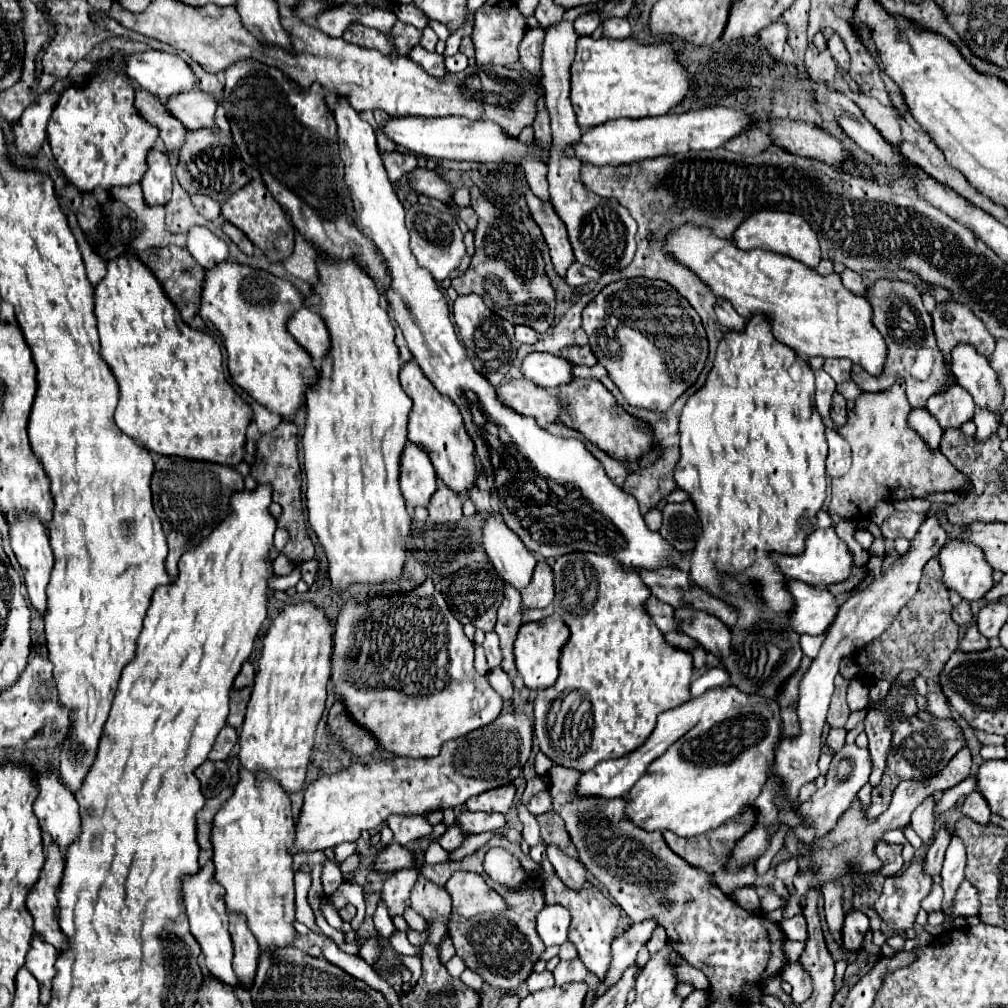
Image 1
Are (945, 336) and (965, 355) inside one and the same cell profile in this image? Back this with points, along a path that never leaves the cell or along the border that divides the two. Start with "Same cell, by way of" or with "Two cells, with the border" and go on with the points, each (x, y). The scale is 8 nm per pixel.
Two cells, with the border (957, 384), (955, 375), (951, 370), (951, 350), (954, 347), (968, 344), (974, 347), (980, 355), (989, 358)

